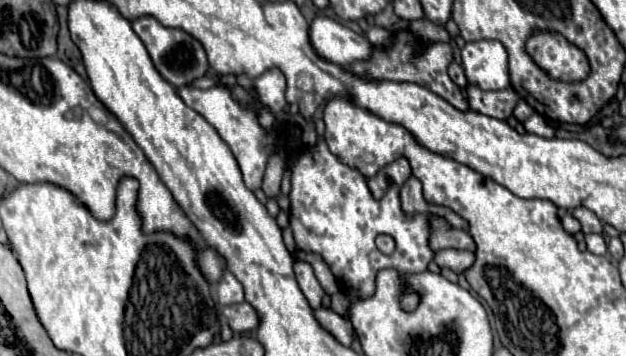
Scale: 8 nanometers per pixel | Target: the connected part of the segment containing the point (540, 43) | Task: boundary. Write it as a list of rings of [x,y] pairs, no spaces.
[[[534,31],[526,43],[526,49],[532,59],[554,79],[580,81],[590,71],[586,55],[582,55],[582,51],[578,51],[572,43],[566,43],[562,35]]]

